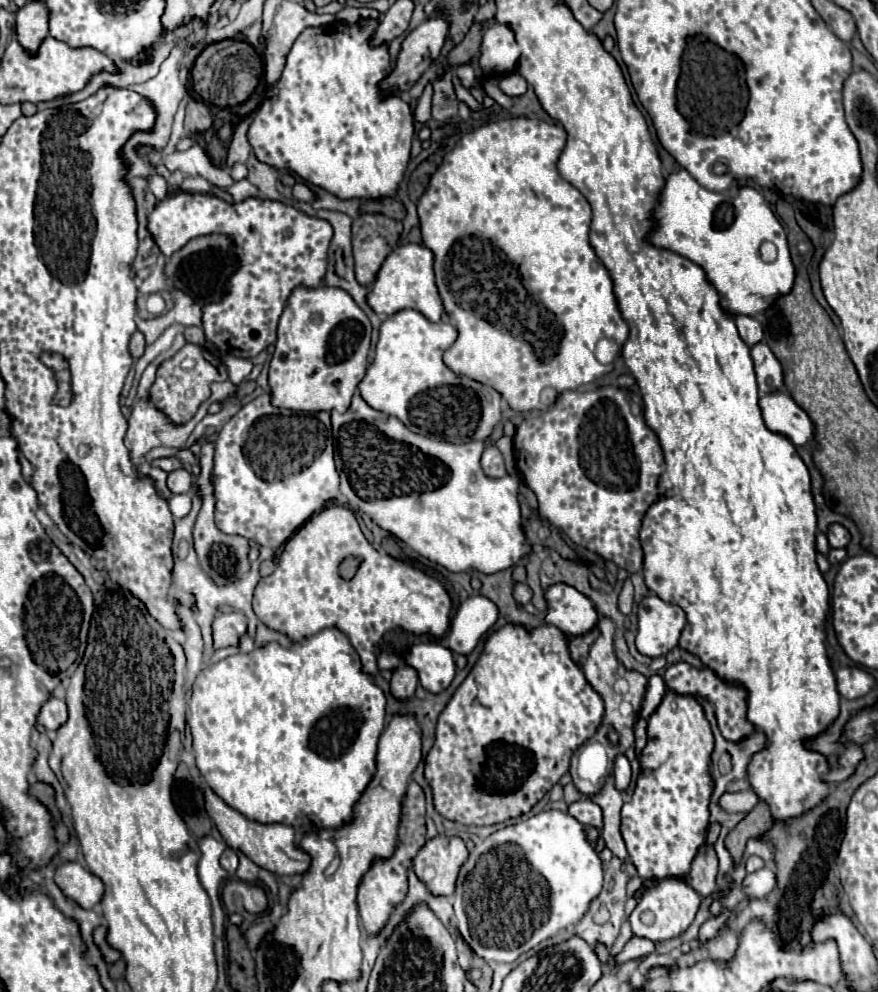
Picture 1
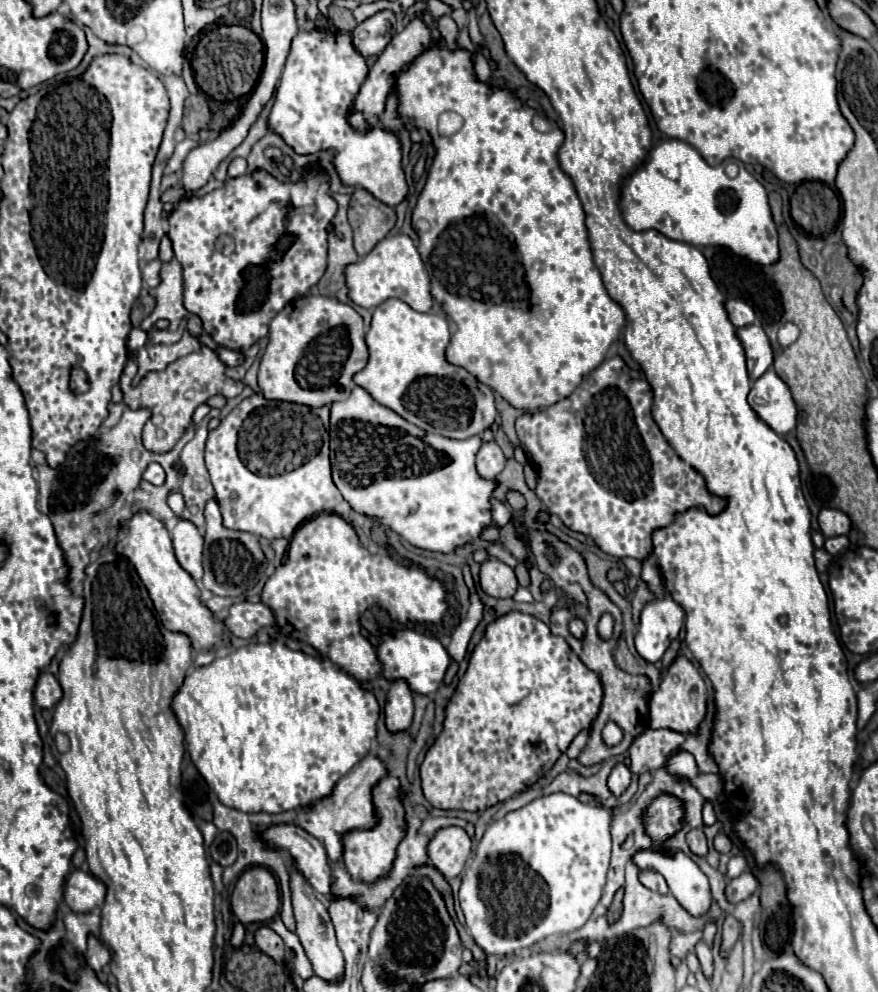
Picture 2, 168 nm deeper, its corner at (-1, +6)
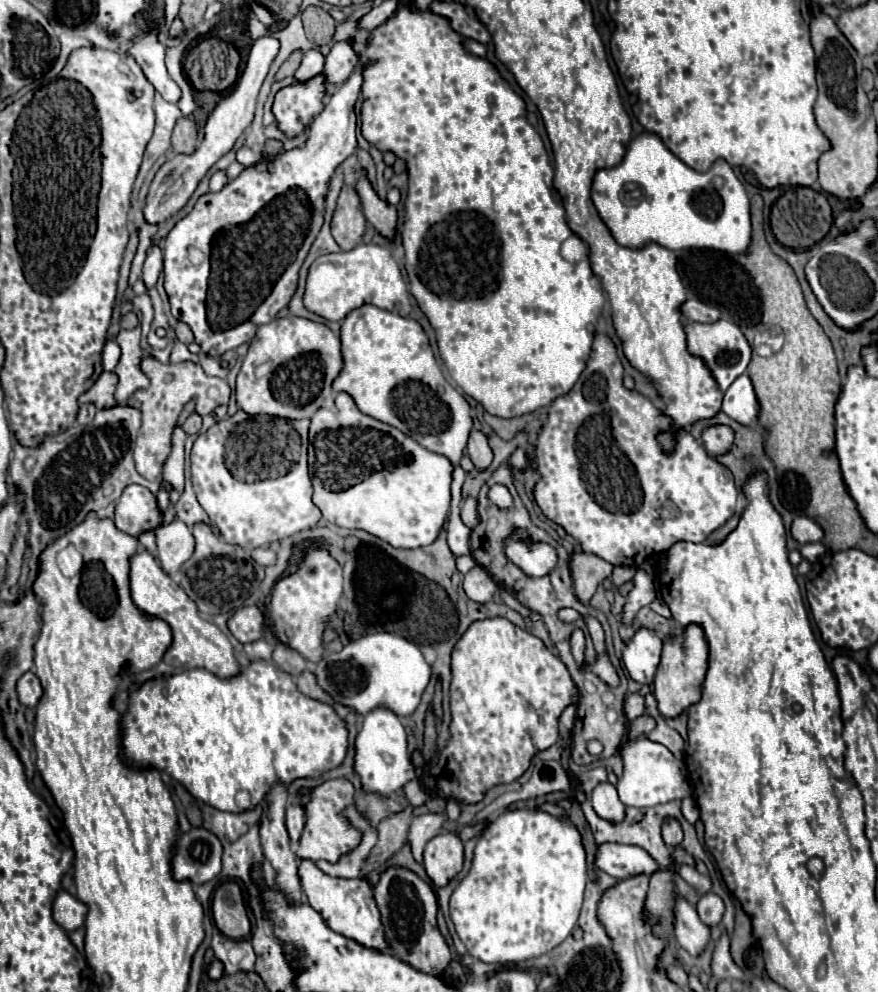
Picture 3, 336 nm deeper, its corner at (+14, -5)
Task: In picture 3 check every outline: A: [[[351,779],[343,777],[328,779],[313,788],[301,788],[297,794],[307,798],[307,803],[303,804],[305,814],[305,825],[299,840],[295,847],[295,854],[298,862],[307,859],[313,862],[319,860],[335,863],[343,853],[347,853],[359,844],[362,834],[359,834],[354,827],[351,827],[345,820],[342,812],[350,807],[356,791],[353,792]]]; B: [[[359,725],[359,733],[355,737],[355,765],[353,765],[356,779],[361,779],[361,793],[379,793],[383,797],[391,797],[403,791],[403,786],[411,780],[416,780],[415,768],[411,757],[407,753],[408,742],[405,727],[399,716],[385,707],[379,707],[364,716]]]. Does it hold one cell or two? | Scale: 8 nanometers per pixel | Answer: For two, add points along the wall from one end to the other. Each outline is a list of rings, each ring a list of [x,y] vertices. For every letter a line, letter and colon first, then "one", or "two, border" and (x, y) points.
A: one
B: one

